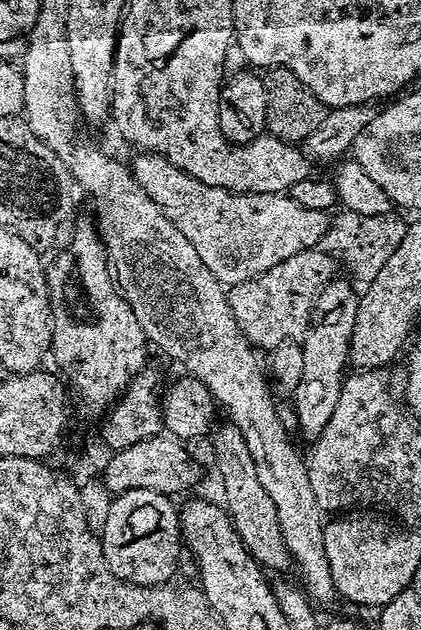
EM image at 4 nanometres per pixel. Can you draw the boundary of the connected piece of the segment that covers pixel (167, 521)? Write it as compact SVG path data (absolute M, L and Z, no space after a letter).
M144 488L125 490L111 501L100 541L104 560L117 578L141 586L161 586L173 579L182 550L184 554L184 539L179 507L170 502L167 495Z

